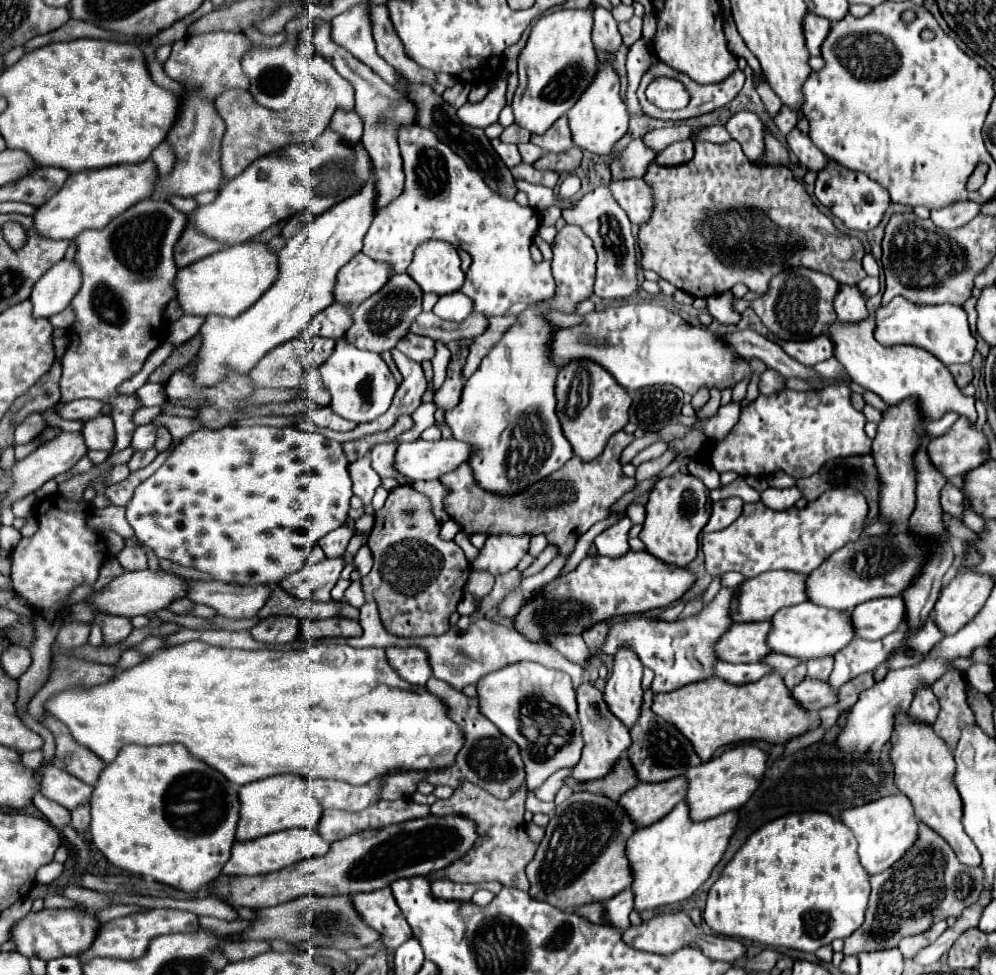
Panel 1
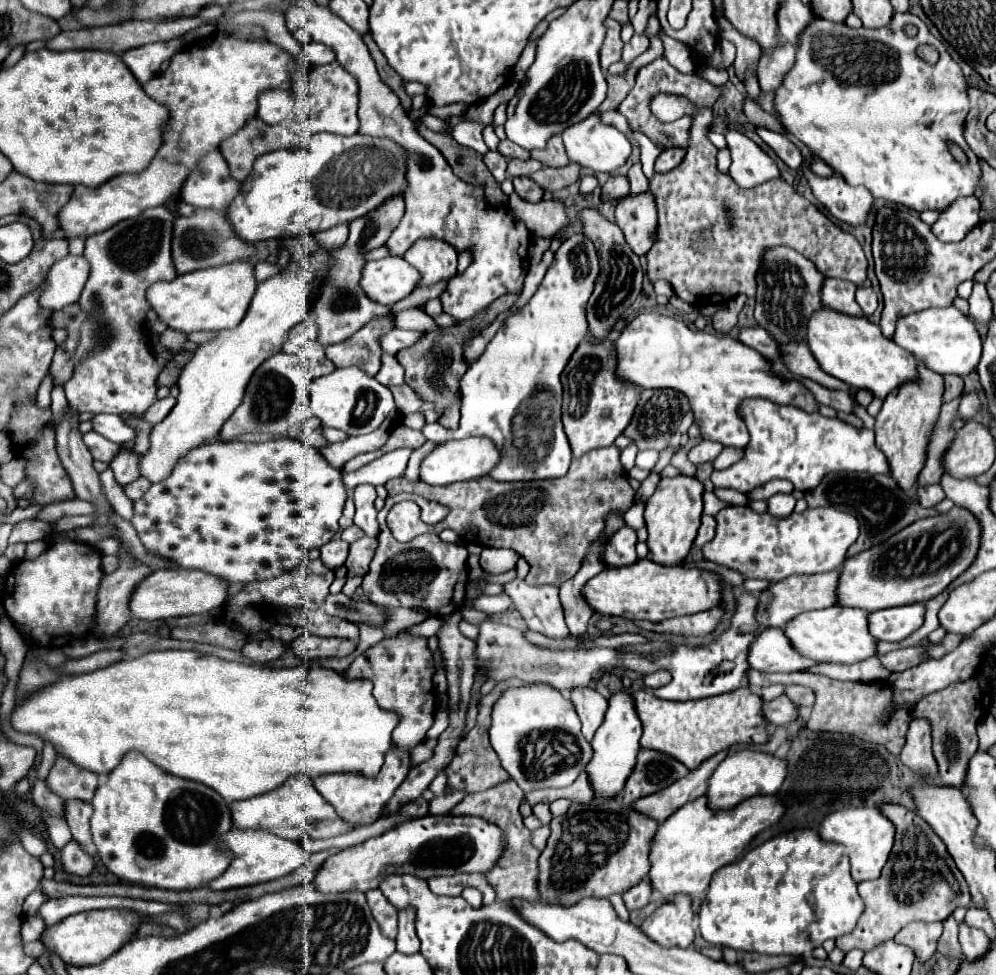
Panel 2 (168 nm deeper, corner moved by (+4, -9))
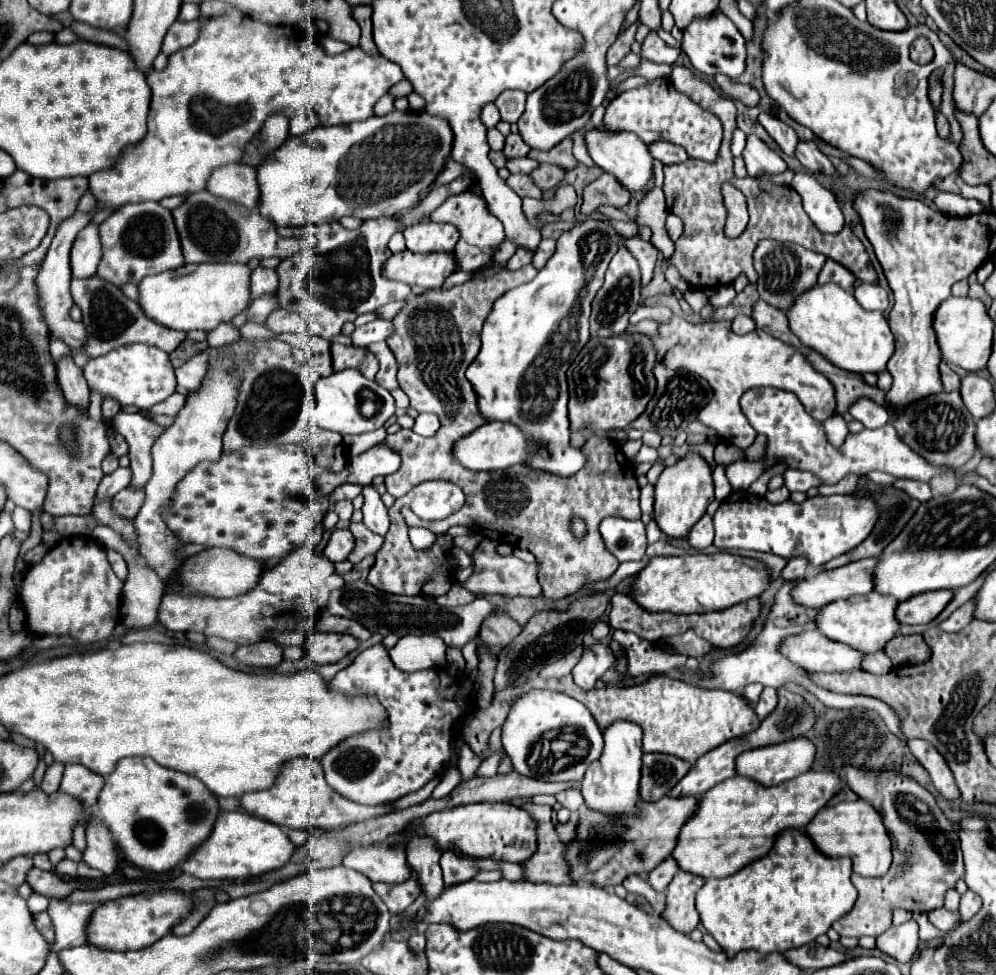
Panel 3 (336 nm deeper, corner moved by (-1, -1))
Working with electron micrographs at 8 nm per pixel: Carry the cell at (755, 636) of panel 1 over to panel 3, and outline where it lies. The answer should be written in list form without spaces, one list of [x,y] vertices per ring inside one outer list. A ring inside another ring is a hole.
[[[818,630],[788,636],[780,644],[780,652],[806,672],[844,672],[860,668],[862,652],[846,644],[832,642]]]

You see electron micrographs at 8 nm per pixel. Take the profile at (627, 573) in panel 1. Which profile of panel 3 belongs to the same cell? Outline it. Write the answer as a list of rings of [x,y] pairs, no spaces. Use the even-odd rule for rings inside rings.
[[[728,552],[692,556],[654,556],[630,584],[630,596],[650,612],[694,614],[722,610],[760,596],[768,588],[766,566],[752,558]]]

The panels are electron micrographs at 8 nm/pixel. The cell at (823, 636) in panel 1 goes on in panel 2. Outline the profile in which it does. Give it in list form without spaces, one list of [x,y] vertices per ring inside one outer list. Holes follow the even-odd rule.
[[[831,606],[819,612],[803,612],[791,624],[787,624],[785,632],[791,636],[791,642],[803,656],[811,656],[813,660],[823,662],[841,662],[841,664],[853,664],[867,660],[875,654],[877,640],[869,632],[869,612],[863,612],[861,608],[847,608],[847,606]]]

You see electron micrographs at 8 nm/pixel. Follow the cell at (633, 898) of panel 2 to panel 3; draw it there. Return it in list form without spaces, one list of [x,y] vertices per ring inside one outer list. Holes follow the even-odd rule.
[[[666,858],[666,860],[662,860],[662,862],[648,874],[648,884],[650,884],[656,892],[664,892],[676,872],[678,872],[678,864],[676,864],[672,858]]]

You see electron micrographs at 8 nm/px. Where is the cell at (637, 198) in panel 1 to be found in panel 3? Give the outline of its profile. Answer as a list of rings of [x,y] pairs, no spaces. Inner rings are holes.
[[[634,234],[634,236],[626,238],[626,248],[634,254],[634,258],[636,258],[638,264],[640,264],[642,284],[648,284],[648,282],[652,280],[652,270],[654,270],[654,264],[656,264],[658,250],[656,250],[650,242],[644,242],[644,240],[640,238],[640,234]]]

